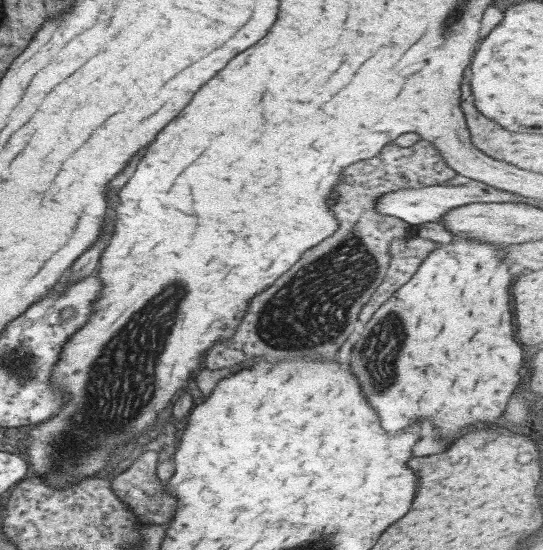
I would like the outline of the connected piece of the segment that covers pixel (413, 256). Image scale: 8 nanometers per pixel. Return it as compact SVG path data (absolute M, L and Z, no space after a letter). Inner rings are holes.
M415 227L409 228L409 232L391 241L388 246L390 259L385 276L358 312L359 320L369 320L373 312L413 276L423 259L441 245L417 237Z

